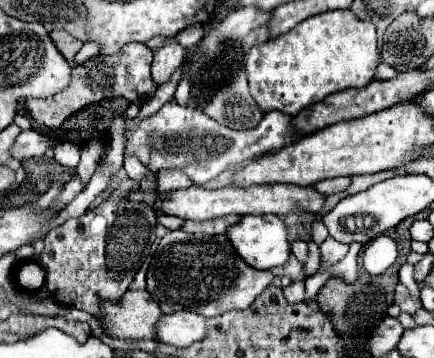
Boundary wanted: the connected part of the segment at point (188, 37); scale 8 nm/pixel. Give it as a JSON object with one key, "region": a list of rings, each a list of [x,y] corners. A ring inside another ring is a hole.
{"region":[[[190,26],[177,35],[178,43],[184,48],[192,48],[199,44],[204,35],[202,27]]]}

